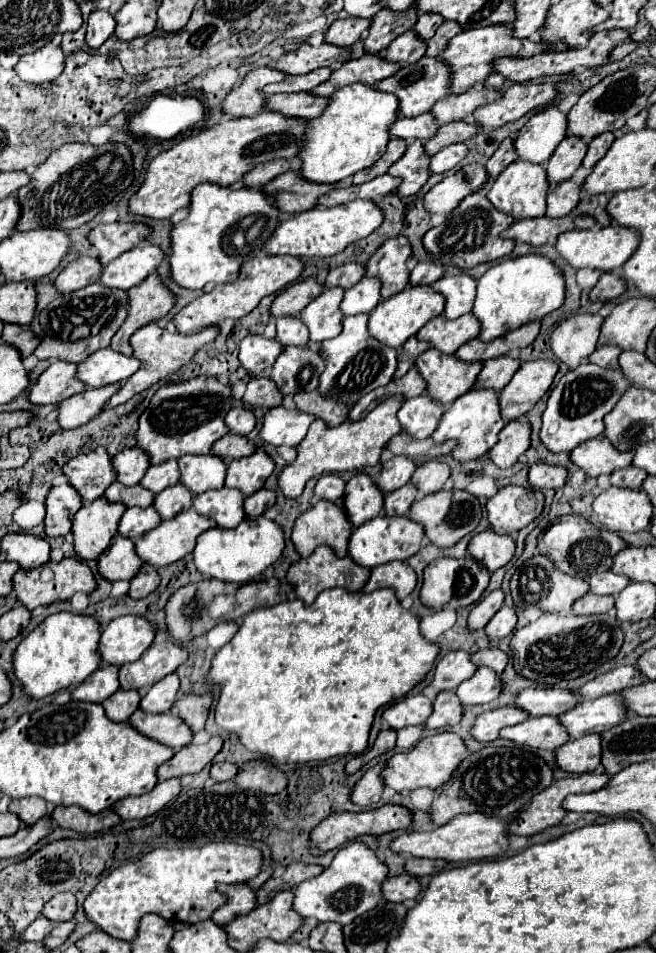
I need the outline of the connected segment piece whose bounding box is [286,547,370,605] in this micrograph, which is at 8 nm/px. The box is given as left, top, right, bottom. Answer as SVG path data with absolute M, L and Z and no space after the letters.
M316 547L314 553L308 559L300 559L288 569L286 581L292 583L296 597L302 599L304 605L310 605L318 597L318 593L322 593L326 589L342 587L346 591L354 591L356 593L356 591L360 591L366 585L368 577L370 577L370 569L368 567L360 567L360 565L352 563L350 559L346 559L346 557L344 559L336 557L330 547Z

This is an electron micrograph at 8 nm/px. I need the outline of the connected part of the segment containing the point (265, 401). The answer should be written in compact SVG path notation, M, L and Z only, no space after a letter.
M252 377L248 381L248 389L244 393L244 399L242 403L250 409L256 409L256 407L278 407L282 401L282 395L280 391L276 391L276 387L272 387L272 381L268 377Z

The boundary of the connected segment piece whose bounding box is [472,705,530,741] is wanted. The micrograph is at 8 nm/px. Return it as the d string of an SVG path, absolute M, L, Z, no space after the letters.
M514 705L484 711L484 713L478 715L478 719L476 719L474 727L472 727L472 737L478 739L478 741L494 741L494 739L498 739L500 731L504 727L522 723L528 717L530 715L526 711L522 711L520 707L514 707Z

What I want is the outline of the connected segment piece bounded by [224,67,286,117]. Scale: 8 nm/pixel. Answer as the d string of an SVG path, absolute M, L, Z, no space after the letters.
M256 67L246 79L228 93L224 99L224 113L232 117L252 117L266 109L266 93L262 91L268 83L280 83L286 79L284 71L272 67Z

